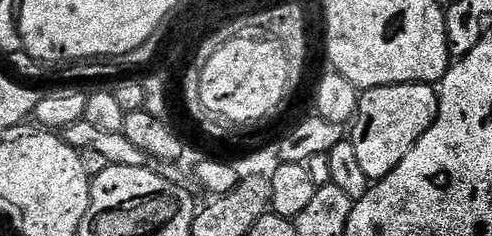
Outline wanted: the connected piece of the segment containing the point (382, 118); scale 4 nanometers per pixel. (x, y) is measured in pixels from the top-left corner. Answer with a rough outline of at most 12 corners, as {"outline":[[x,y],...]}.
{"outline":[[424,82],[362,90],[348,140],[386,178],[438,115]]}

